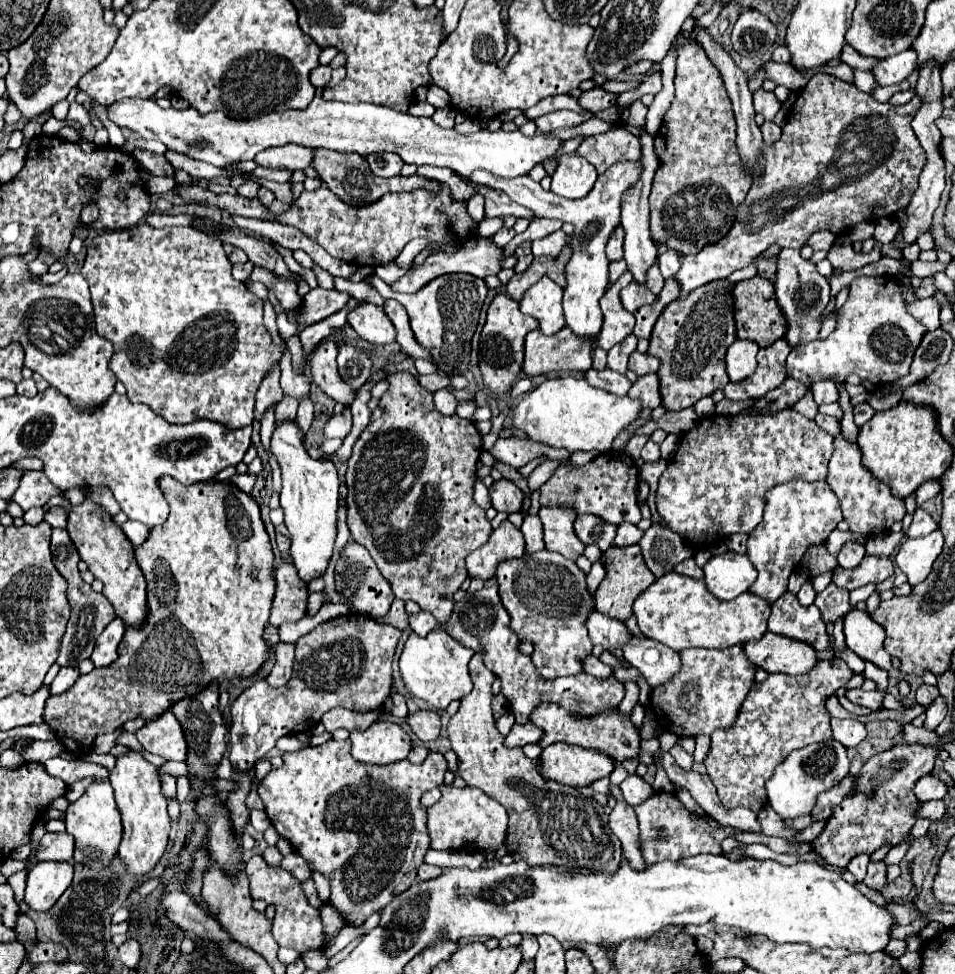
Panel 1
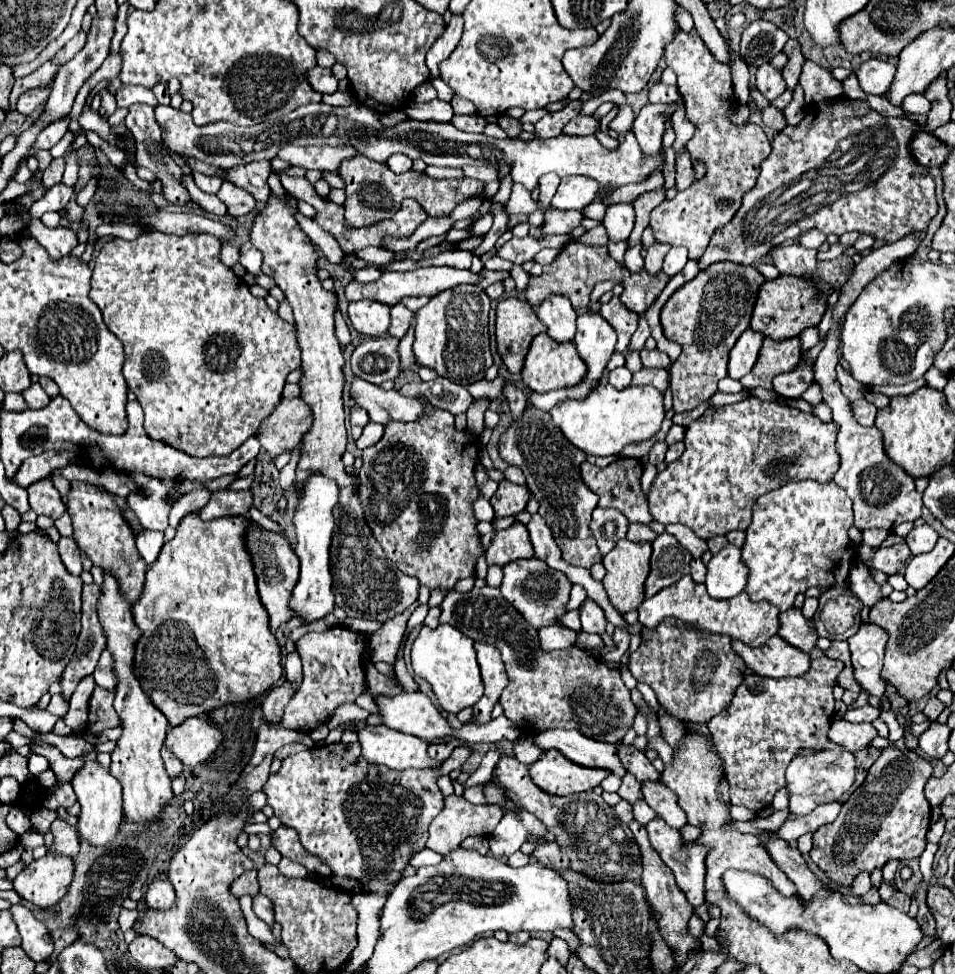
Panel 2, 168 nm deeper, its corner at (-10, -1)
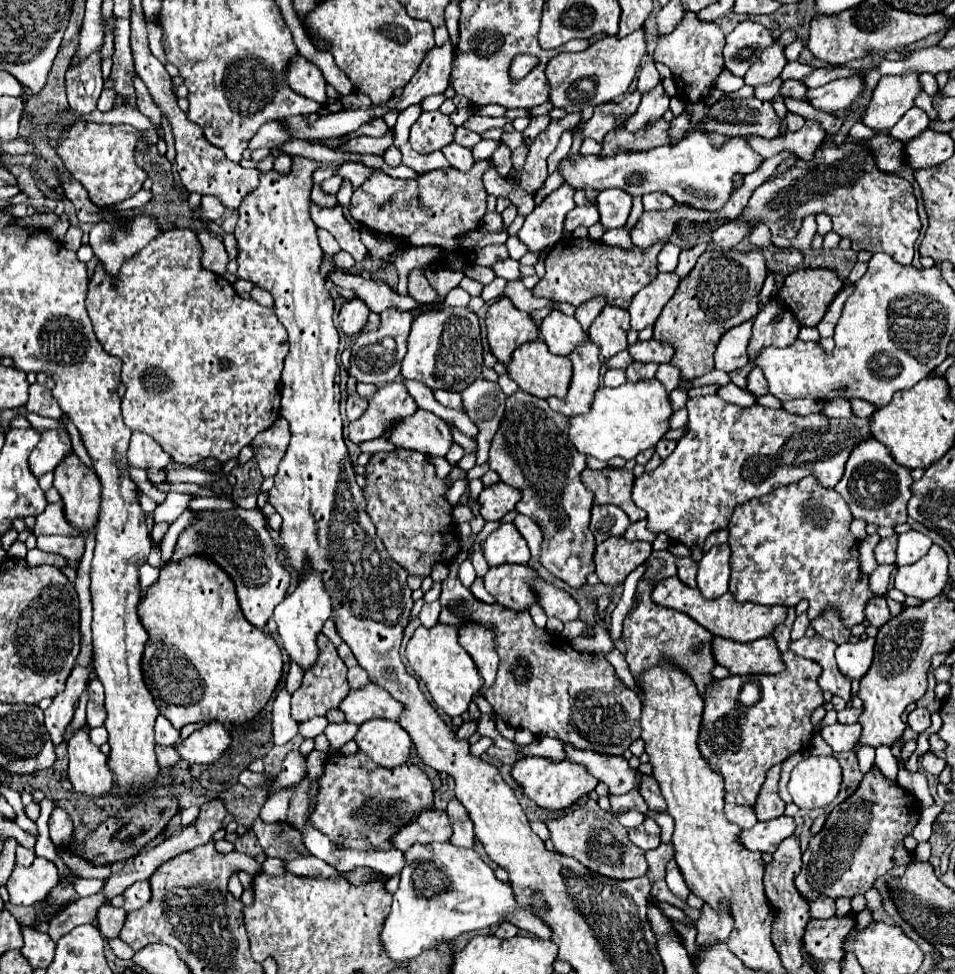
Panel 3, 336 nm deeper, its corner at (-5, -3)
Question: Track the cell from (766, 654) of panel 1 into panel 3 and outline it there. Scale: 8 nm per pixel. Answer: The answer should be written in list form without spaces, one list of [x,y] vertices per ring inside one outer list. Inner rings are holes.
[[[714,637],[712,649],[714,661],[726,667],[732,675],[780,673],[784,669],[780,651],[772,637],[758,639],[752,643],[736,643],[724,637]]]

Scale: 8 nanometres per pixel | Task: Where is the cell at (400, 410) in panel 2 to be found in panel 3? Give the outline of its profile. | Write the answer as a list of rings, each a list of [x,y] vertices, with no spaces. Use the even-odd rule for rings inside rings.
[[[418,409],[412,417],[394,425],[390,441],[396,447],[420,451],[428,457],[446,457],[452,445],[452,431],[434,413]]]

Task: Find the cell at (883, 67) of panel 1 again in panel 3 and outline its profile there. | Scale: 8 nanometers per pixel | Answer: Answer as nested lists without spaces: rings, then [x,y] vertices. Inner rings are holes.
[[[860,77],[832,81],[830,85],[808,89],[804,101],[808,101],[814,109],[836,115],[838,111],[844,111],[850,107],[850,103],[860,97],[860,91],[864,89],[864,81]]]

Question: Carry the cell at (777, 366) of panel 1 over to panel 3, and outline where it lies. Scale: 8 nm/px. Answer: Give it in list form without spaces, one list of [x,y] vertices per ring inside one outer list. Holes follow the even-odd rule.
[[[772,293],[770,301],[760,309],[760,313],[754,319],[752,339],[748,345],[749,363],[741,369],[736,369],[734,373],[730,373],[730,379],[738,387],[746,387],[746,377],[755,366],[756,353],[768,345],[776,345],[776,347],[792,345],[798,339],[798,331],[800,331],[800,323],[792,315],[792,311],[784,303],[776,301]]]

